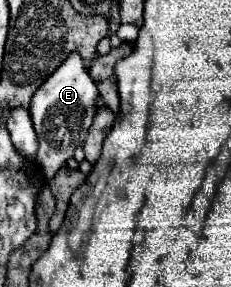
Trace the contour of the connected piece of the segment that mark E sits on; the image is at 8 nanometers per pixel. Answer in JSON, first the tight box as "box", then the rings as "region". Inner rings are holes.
{"box":[29,54,97,180],"region":[[[69,54],[59,70],[55,70],[55,74],[51,74],[51,78],[47,78],[47,82],[43,82],[43,86],[39,86],[37,94],[31,98],[29,114],[39,136],[39,152],[35,162],[39,164],[47,180],[51,180],[55,172],[67,162],[67,158],[73,156],[75,148],[83,146],[97,110],[97,100],[97,86],[87,74],[79,54]]]}

